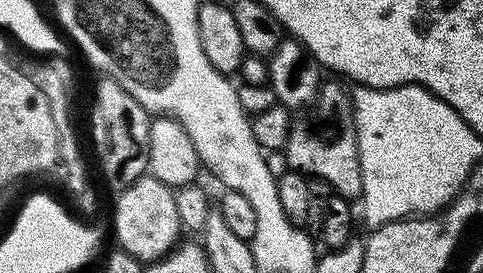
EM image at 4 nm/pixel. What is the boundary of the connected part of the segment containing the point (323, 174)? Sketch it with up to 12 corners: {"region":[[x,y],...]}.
{"region":[[322,83],[283,151],[292,171],[356,201],[350,89]]}

